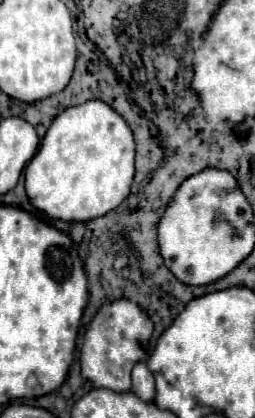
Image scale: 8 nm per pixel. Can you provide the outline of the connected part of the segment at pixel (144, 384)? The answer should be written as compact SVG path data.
M138 362L132 368L132 392L138 398L144 398L146 402L152 402L154 400L154 376L146 368L144 362Z

